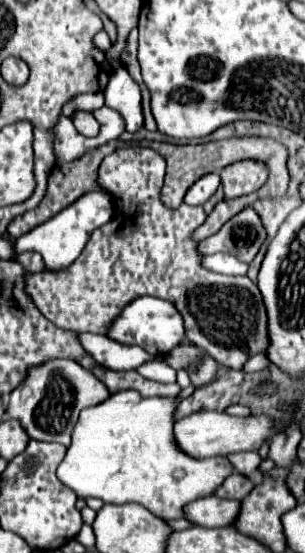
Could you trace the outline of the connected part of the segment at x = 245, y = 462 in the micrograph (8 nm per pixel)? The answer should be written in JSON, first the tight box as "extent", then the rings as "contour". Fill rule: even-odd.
{"extent":[227,452,261,476],"contour":[[[257,452],[229,454],[227,458],[229,458],[229,462],[237,468],[237,472],[239,472],[239,474],[243,474],[243,476],[251,476],[251,474],[257,470],[257,466],[261,464],[261,458],[259,458],[259,454],[257,454]]]}

